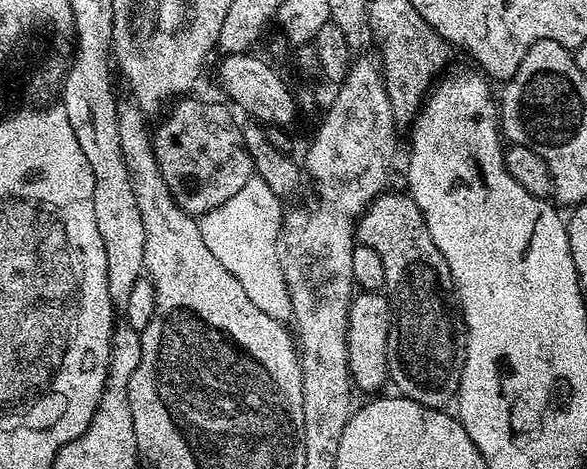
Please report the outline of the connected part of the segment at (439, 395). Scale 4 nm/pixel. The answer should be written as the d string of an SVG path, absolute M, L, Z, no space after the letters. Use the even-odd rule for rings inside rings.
M383 192L375 198L374 203L370 205L362 213L362 217L356 223L356 238L359 243L368 248L372 248L372 252L376 252L376 256L380 256L380 261L384 264L384 280L386 281L384 293L390 299L390 311L394 317L388 336L388 368L390 369L389 381L394 382L394 386L399 395L404 398L411 398L416 404L424 404L425 406L433 406L435 408L446 408L455 401L458 385L460 384L460 376L462 375L462 359L463 351L460 349L460 342L454 339L454 322L450 319L450 302L452 306L452 291L454 290L454 281L452 280L452 272L448 268L448 260L444 260L444 255L440 253L440 248L436 248L436 240L432 240L432 236L426 227L424 216L420 212L420 208L414 203L409 193L390 194L391 192Z

